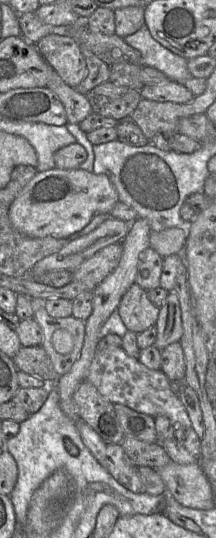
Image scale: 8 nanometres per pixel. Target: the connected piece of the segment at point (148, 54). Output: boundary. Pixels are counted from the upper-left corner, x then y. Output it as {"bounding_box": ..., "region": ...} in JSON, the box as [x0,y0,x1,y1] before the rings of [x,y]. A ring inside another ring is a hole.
{"bounding_box":[123,24,192,84],"region":[[[145,24],[123,40],[141,53],[142,66],[156,68],[169,79],[181,84],[192,77],[187,68],[187,60],[157,42]]]}

